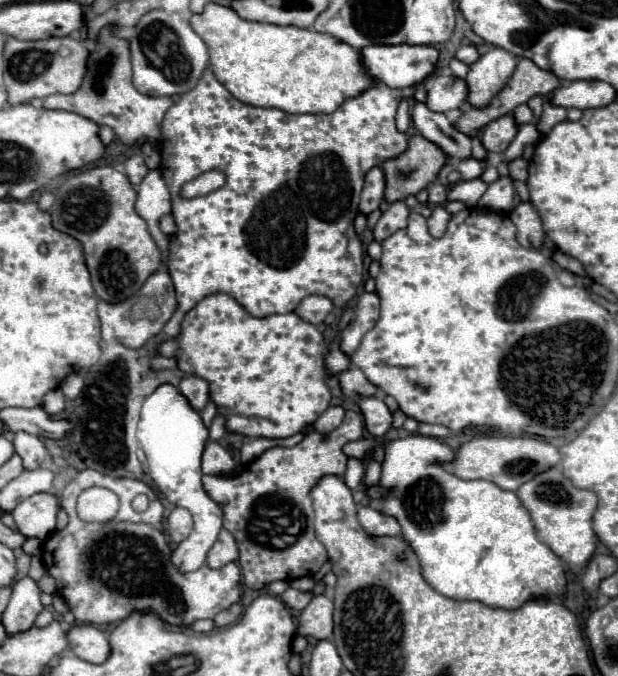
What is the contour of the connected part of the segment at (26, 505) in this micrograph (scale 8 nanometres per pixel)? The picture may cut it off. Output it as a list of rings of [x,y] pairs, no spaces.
[[[38,492],[22,500],[12,510],[12,516],[16,520],[16,528],[20,534],[46,540],[56,530],[56,516],[60,508],[62,506],[56,494]]]

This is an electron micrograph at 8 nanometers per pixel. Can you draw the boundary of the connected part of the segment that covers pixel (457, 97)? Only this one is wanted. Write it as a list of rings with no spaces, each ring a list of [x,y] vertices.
[[[434,76],[434,84],[428,90],[426,106],[434,112],[448,112],[462,108],[466,102],[466,82],[454,76]]]

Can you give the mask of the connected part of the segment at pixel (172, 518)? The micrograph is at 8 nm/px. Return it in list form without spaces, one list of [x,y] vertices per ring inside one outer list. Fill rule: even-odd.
[[[174,508],[172,514],[168,516],[168,534],[172,538],[172,542],[180,542],[188,536],[188,532],[192,530],[192,516],[186,508]]]

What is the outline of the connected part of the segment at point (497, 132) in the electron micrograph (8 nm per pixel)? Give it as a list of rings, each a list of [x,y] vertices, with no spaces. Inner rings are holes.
[[[510,114],[502,116],[482,128],[482,146],[486,148],[486,152],[504,152],[516,132],[518,128],[514,124],[514,118]]]

